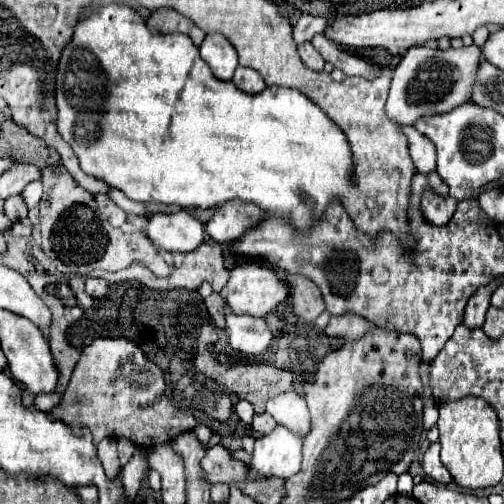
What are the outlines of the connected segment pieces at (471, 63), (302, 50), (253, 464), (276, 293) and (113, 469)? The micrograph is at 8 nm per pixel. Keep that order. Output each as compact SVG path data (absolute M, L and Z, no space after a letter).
M478 46L454 50L408 50L394 70L392 88L386 102L388 118L400 124L414 124L420 116L444 114L468 102L468 90L472 90L480 60L482 56Z
M312 42L300 44L300 46L298 46L298 54L300 54L302 62L304 62L308 68L312 68L312 70L316 70L316 72L322 72L322 68L324 68L324 58L318 54L318 50L312 46Z
M284 426L268 436L262 436L254 444L252 460L246 464L250 478L290 478L300 470L302 440Z
M238 264L230 272L226 301L236 314L266 316L288 296L288 286L278 280L276 272L262 264Z
M106 438L104 442L98 444L98 458L100 458L104 470L108 472L108 478L116 478L120 474L122 466L118 462L118 448L112 438Z

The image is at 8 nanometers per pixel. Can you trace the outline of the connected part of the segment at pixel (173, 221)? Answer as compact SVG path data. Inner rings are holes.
M186 210L176 214L152 214L146 236L162 250L192 252L204 242L204 224Z

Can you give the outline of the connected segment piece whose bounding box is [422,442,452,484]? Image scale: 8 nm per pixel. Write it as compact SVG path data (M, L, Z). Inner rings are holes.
M430 444L430 448L426 450L424 458L422 458L422 468L424 472L434 478L436 482L440 484L450 484L452 482L452 476L450 472L444 468L444 464L440 462L440 444Z

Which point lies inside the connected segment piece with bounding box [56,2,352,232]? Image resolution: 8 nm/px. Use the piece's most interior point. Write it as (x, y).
(169, 131)

